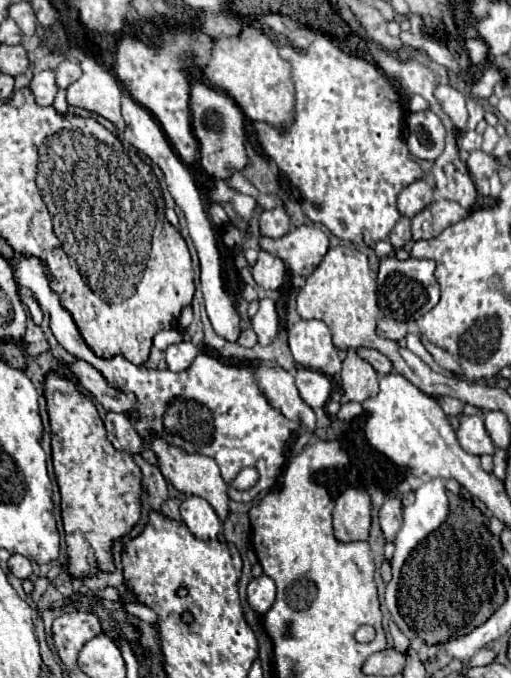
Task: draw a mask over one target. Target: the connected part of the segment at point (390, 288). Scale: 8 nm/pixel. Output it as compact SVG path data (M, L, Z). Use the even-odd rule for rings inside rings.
M386 256L380 260L378 268L378 306L384 316L390 316L400 322L408 320L418 320L424 316L430 308L434 308L440 300L438 294L438 282L434 278L434 260L418 260L418 258L408 258L408 260L398 260L394 256Z

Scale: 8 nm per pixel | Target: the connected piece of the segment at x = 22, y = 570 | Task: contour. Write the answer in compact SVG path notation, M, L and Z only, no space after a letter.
M14 554L10 560L8 560L8 568L10 572L16 576L16 578L30 578L32 576L32 562L26 558L26 556L20 556L20 554Z

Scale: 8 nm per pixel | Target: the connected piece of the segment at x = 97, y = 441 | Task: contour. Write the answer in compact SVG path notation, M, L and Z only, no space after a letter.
M48 372L44 398L52 428L52 462L68 544L68 572L72 576L90 576L96 570L112 572L112 540L128 534L140 518L140 468L130 454L116 450L108 442L94 402L72 380Z

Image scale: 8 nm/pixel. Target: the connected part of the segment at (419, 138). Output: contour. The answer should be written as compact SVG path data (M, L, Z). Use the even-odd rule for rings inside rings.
M418 112L408 118L408 150L418 160L436 160L444 152L444 126L434 112Z

